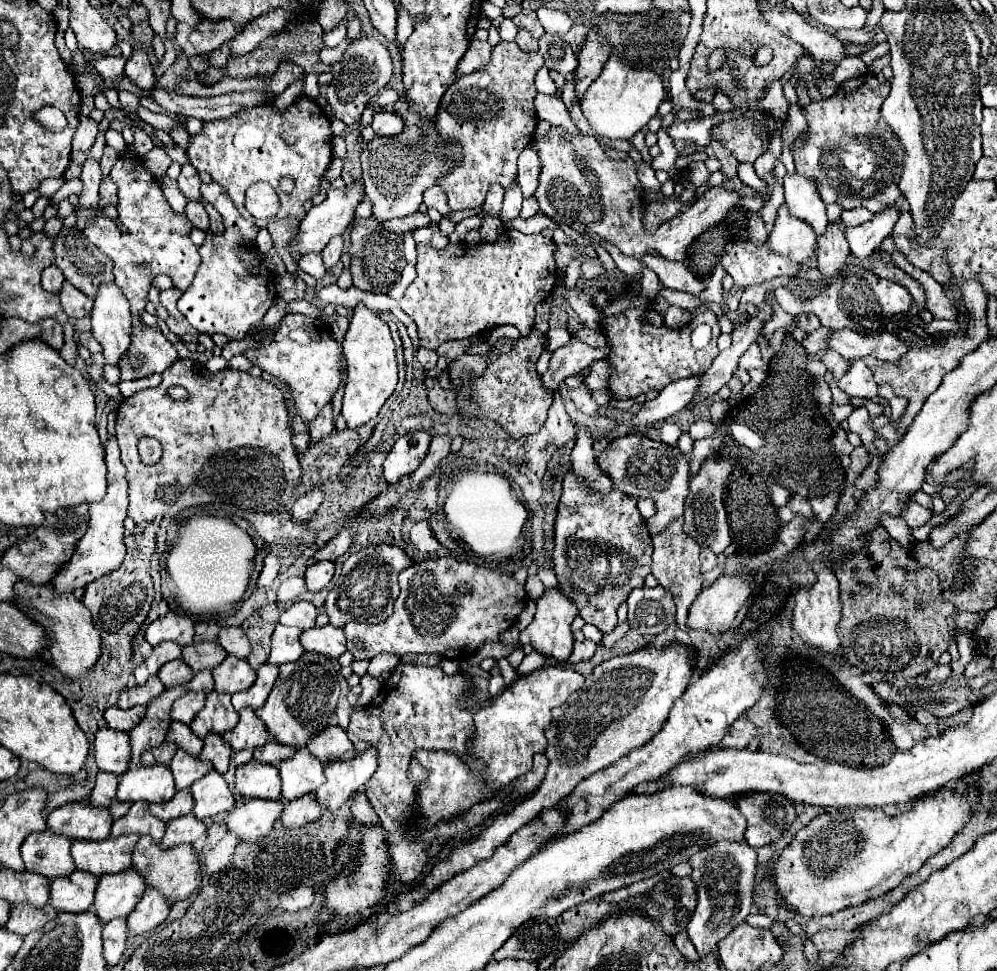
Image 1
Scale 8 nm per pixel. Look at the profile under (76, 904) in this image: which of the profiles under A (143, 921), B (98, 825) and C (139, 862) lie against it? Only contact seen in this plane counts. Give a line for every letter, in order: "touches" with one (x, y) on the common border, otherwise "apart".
A: apart
B: apart
C: apart

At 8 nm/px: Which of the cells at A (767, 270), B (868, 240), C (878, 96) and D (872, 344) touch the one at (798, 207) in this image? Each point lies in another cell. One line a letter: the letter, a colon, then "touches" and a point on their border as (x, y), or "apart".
A: apart
B: apart
C: touches (815, 186)
D: apart

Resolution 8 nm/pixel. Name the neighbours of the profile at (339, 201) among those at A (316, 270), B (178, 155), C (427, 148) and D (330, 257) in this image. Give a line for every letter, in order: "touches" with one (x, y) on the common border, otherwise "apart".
A: touches (312, 253)
B: apart
C: touches (362, 187)
D: touches (328, 242)

